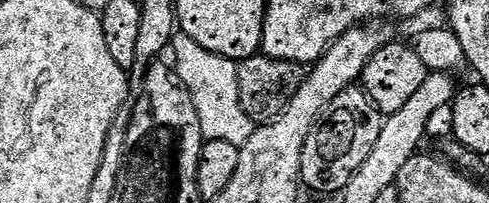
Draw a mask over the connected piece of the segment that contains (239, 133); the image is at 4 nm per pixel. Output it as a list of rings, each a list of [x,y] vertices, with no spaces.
[[[176,32],[172,39],[172,53],[175,53],[175,68],[181,81],[194,97],[194,108],[201,120],[204,140],[227,141],[243,147],[252,136],[255,124],[245,109],[241,108],[240,85],[237,82],[238,64],[229,58],[209,53],[197,41],[183,32]]]

